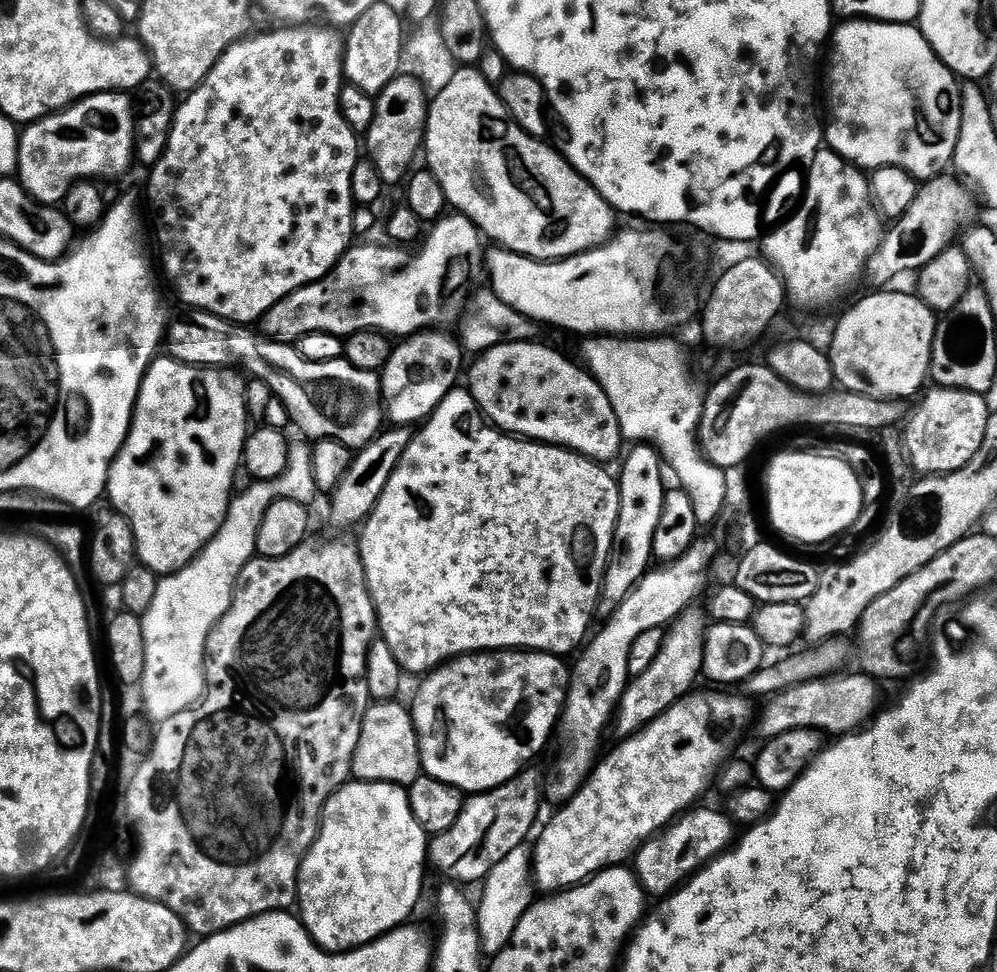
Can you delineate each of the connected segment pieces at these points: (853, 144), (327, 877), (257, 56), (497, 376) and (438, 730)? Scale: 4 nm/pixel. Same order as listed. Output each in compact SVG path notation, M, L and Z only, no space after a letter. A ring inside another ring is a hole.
M848 18L843 22L835 25L834 31L830 37L830 51L826 56L826 64L828 60L828 116L826 120L826 144L829 149L832 149L842 159L847 160L849 163L856 165L861 170L875 170L877 168L901 168L906 170L915 178L917 182L927 182L935 180L937 176L947 173L950 165L955 161L956 158L956 147L958 146L958 134L962 130L962 98L960 97L960 90L962 87L961 81L958 79L955 72L952 72L944 63L936 57L936 51L930 46L930 42L926 42L926 38L920 32L919 27L913 26L912 24L886 24L883 20L869 20L867 18Z
M349 782L324 807L320 833L300 864L298 915L326 952L350 952L405 923L424 892L430 837L410 810L407 787Z
M280 26L277 32L264 32L261 36L249 34L232 44L222 58L212 67L210 74L194 91L183 97L176 110L176 121L168 135L168 146L159 153L156 169L148 180L148 200L156 211L156 236L160 239L160 252L164 255L164 272L176 287L180 300L192 310L209 312L233 324L252 326L263 321L264 315L278 302L294 294L307 284L324 279L354 244L352 223L355 207L352 198L354 166L361 159L362 144L358 133L340 113L340 92L346 77L344 74L344 49L346 40L332 26Z
M536 343L494 346L477 359L480 361L473 366L472 373L471 368L467 373L467 383L480 411L495 427L517 438L555 444L557 448L568 448L579 456L587 456L589 460L597 462L609 462L608 460L614 459L616 455L619 457L626 441L620 433L620 423L604 387L595 380L587 367L580 365L579 368L562 353Z
M493 650L490 652L478 652L475 654L469 654L467 656L457 656L455 660L448 661L447 664L441 664L439 668L427 673L423 677L424 680L420 684L420 689L416 692L416 701L413 704L410 704L410 711L412 713L412 721L416 727L416 733L420 739L420 766L425 776L433 776L438 778L438 782L446 782L450 786L460 789L461 792L465 794L475 794L475 793L484 793L492 790L493 788L502 787L503 784L510 782L514 777L519 775L522 771L527 769L532 759L543 750L544 747L549 747L550 741L553 739L554 733L557 731L558 725L560 723L560 714L564 710L564 704L568 700L568 686L570 683L570 668L569 665L564 665L565 661L559 656L552 655L551 652L534 652L531 650Z

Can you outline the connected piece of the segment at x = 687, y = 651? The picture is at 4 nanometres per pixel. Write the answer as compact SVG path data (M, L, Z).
M693 606L671 621L670 627L664 633L662 650L658 650L658 658L650 662L650 670L646 670L646 674L635 677L625 688L620 699L620 707L614 717L615 727L620 727L625 737L630 737L651 724L667 708L674 706L697 687L696 679L701 679L704 671L706 633L706 623L704 624L706 616L701 609L700 613L698 608Z

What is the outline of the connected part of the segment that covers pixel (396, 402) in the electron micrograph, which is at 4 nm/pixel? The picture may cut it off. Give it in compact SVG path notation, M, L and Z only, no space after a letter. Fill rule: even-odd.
M425 330L418 332L414 336L401 339L392 349L390 362L384 367L382 373L382 395L386 405L386 416L393 425L396 426L416 426L427 421L428 417L436 411L446 394L457 387L456 380L465 371L464 359L466 353L455 335L447 336L440 330Z

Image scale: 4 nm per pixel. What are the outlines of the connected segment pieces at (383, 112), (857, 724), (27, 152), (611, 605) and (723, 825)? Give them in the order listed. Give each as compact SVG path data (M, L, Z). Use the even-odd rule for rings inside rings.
M399 75L386 90L375 97L376 117L366 134L366 152L385 185L403 185L413 171L416 155L421 155L424 146L424 131L428 128L429 93L414 76Z
M844 675L812 680L810 683L799 684L771 697L767 701L768 709L764 712L765 737L781 736L803 728L811 728L813 732L821 734L827 732L851 734L863 729L877 711L876 699L880 696L880 688L871 680L873 679L871 675L868 675L869 677Z
M127 91L119 92L98 92L94 96L85 96L84 99L76 101L75 104L52 113L50 116L45 116L42 120L37 120L35 124L27 125L23 129L20 137L20 166L18 169L19 183L23 184L24 189L29 192L34 199L40 201L41 204L59 205L67 196L68 191L78 183L91 181L92 176L120 176L132 164L132 159L136 156L136 144L138 148L138 108L132 105L132 100Z
M643 442L629 447L627 452L618 476L620 513L616 523L616 537L612 540L612 555L608 558L604 588L600 591L599 611L604 614L615 612L620 603L636 589L636 583L650 571L654 560L652 547L655 531L658 530L659 519L662 518L666 493L663 480L666 468L660 453L651 444Z
M699 808L681 815L667 830L661 831L655 838L640 845L640 851L634 857L634 871L640 887L649 897L667 897L681 887L689 877L733 847L733 821L725 813L724 817L720 812Z

